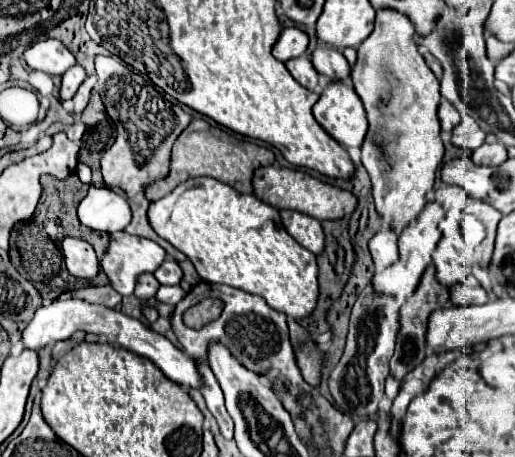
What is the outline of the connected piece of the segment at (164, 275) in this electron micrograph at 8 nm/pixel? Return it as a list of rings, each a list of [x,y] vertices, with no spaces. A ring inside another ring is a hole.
[[[165,259],[161,263],[161,267],[157,267],[157,271],[153,273],[155,279],[159,281],[161,285],[179,285],[181,282],[181,277],[183,277],[183,271],[179,267],[177,261],[173,259]]]

